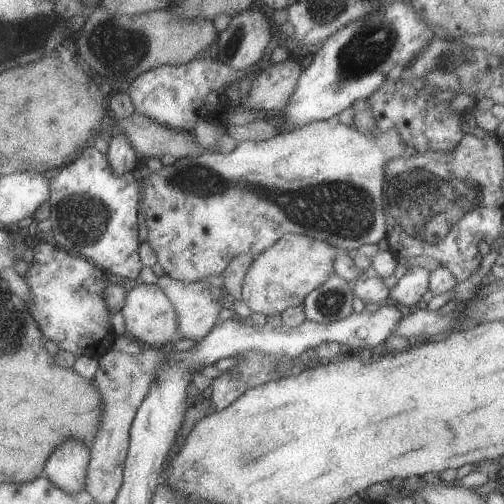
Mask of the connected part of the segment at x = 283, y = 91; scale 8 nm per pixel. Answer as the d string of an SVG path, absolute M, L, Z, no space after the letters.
M290 57L269 65L254 76L247 101L240 100L236 108L281 111L293 94L301 71L301 66Z

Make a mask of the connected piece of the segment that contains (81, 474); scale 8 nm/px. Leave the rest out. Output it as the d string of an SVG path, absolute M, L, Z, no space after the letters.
M65 439L49 455L42 470L43 476L67 494L77 494L85 488L89 461L90 451L87 446L76 439Z

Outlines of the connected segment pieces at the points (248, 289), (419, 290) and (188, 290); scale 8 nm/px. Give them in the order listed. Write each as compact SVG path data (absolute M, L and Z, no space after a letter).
M285 233L280 236L269 248L257 253L247 269L242 280L241 300L252 312L261 312L265 316L282 313L286 308L301 305L309 292L323 285L333 274L331 262L339 251L336 246L310 236Z
M408 265L406 271L399 275L396 284L388 290L389 302L411 309L421 305L421 296L428 288L429 273L416 265Z
M162 275L157 279L155 288L161 289L165 296L173 305L176 321L178 324L178 334L181 338L189 338L197 343L203 338L219 320L218 314L222 309L219 305L220 298L227 298L225 290L222 287L215 287L206 281L195 281L186 283L170 279L167 275Z

